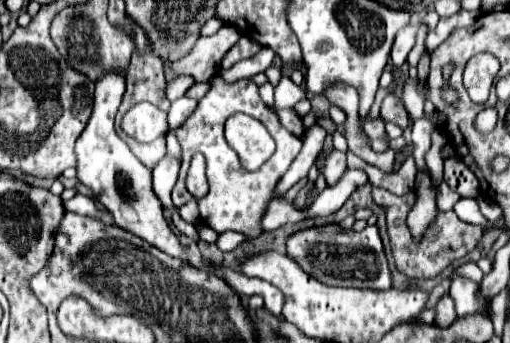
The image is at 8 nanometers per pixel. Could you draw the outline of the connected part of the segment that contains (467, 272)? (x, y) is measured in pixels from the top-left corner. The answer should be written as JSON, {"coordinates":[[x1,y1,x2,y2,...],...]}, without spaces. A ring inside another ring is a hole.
{"coordinates":[[464,263,464,265,460,265,458,269,454,269,454,273,450,275,450,281,452,279,456,279,456,277,464,277,464,279,470,279,470,281,476,281,476,283,480,283,482,281,482,271,480,271,480,267,476,265,476,263]]}

